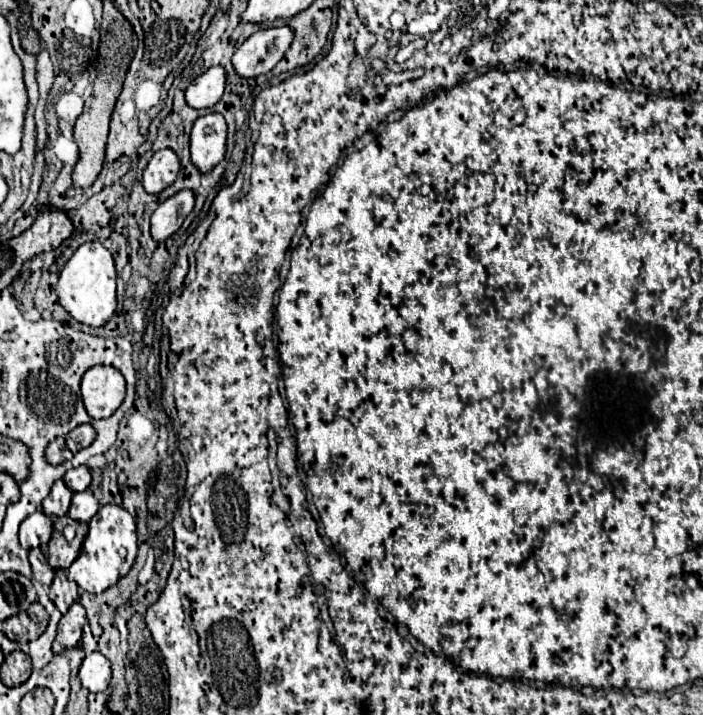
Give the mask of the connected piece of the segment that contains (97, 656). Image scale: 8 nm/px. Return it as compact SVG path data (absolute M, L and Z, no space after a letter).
M91 653L83 659L79 669L79 679L91 693L101 693L111 683L111 665L101 653Z

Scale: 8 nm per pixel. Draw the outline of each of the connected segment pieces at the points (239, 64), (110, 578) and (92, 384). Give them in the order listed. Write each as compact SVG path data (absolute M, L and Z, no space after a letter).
M289 25L255 31L233 55L233 65L239 77L257 77L271 71L293 43Z
M103 505L97 515L89 521L89 533L81 547L79 557L67 569L67 577L75 581L83 591L101 593L113 587L121 577L129 573L137 555L137 535L135 535L135 519L129 511L119 505Z
M91 367L81 379L81 395L93 419L111 417L125 399L125 379L115 367Z

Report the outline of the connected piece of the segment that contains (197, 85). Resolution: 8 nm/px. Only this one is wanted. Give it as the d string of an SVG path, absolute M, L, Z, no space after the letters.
M221 65L209 67L205 73L193 79L185 91L185 99L193 109L213 107L225 91L225 69Z

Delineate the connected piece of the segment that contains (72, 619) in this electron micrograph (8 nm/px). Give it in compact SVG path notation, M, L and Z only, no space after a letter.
M73 603L69 611L61 617L59 629L57 629L57 639L53 641L53 653L59 655L67 649L77 647L81 639L81 629L85 625L85 609L81 603Z

